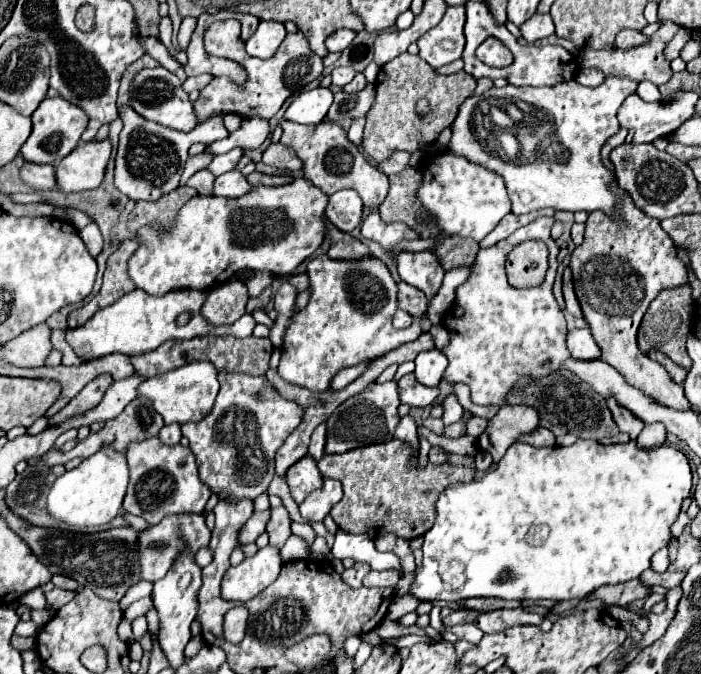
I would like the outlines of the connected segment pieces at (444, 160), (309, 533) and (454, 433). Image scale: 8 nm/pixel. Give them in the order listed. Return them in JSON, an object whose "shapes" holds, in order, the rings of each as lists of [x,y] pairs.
{"shapes":[[[[449,150],[425,164],[419,200],[433,216],[439,218],[439,226],[443,230],[449,234],[469,236],[477,242],[481,242],[501,222],[501,218],[511,212],[511,202],[501,176],[487,168],[479,168]]],[[[295,521],[291,522],[291,531],[293,534],[299,536],[308,545],[308,557],[311,555],[311,544],[314,542],[317,535],[314,530],[309,526],[309,524],[297,523]]],[[[465,412],[465,416],[463,416],[463,420],[461,422],[455,422],[455,424],[451,424],[451,426],[447,426],[445,428],[445,436],[447,438],[459,438],[459,436],[463,436],[465,434],[465,422],[469,420],[469,412]]]]}

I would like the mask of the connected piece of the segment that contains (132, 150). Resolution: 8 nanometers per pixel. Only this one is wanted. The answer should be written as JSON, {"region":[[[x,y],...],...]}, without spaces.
{"region":[[[123,106],[121,120],[125,126],[119,136],[119,148],[115,160],[115,186],[131,200],[159,200],[163,196],[161,188],[179,186],[179,178],[183,174],[187,150],[191,144],[201,142],[207,146],[229,136],[229,132],[223,126],[223,118],[219,116],[209,118],[203,124],[197,124],[189,134],[157,126],[155,122],[141,118],[131,106]]]}

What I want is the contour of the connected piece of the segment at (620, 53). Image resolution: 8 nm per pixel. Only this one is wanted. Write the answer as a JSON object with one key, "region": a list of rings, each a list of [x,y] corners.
{"region":[[[661,20],[660,23],[660,29],[649,38],[649,44],[637,46],[637,48],[631,48],[631,50],[617,50],[617,48],[583,50],[581,56],[579,56],[579,64],[583,68],[589,68],[589,66],[599,68],[599,70],[605,72],[605,76],[627,76],[627,78],[633,78],[638,83],[649,80],[649,82],[653,82],[657,86],[665,84],[673,76],[673,70],[671,70],[670,61],[665,58],[663,50],[665,50],[665,43],[669,43],[680,26],[669,20]]]}

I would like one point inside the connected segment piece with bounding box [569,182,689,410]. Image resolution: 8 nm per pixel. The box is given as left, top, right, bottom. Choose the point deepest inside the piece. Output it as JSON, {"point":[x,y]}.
{"point":[619,269]}

